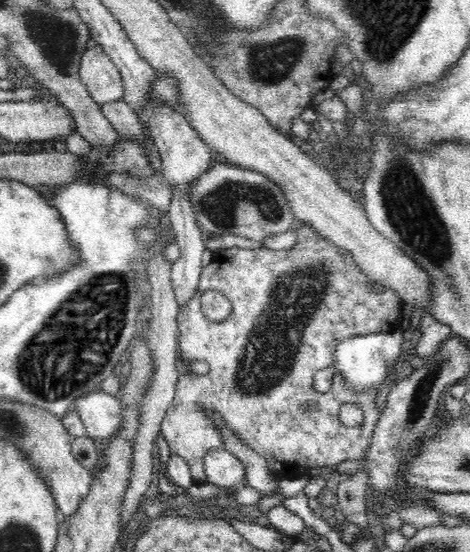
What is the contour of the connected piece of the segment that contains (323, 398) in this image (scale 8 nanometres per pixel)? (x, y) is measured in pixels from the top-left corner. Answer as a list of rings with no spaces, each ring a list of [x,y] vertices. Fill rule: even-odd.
[[[296,224],[294,228],[296,230],[296,244],[294,244],[294,248],[288,250],[274,250],[266,247],[242,249],[234,246],[213,252],[213,259],[211,262],[207,266],[202,267],[200,280],[195,288],[192,298],[187,300],[185,307],[179,309],[179,313],[177,314],[178,331],[180,333],[179,348],[184,362],[206,362],[209,366],[209,372],[204,375],[192,372],[191,374],[179,376],[174,400],[172,400],[170,408],[166,410],[164,420],[162,420],[162,424],[160,424],[160,433],[163,434],[170,452],[180,455],[180,457],[188,463],[192,480],[195,484],[208,483],[208,479],[206,479],[206,471],[204,471],[204,456],[207,456],[210,450],[224,449],[224,437],[222,437],[222,433],[218,431],[214,419],[208,417],[208,415],[204,413],[206,410],[215,410],[215,412],[221,416],[223,422],[225,422],[225,426],[227,426],[227,428],[229,428],[241,442],[247,444],[248,448],[251,448],[254,452],[263,456],[269,463],[269,468],[282,478],[293,478],[307,474],[310,468],[334,468],[341,462],[360,459],[364,454],[367,454],[369,446],[371,445],[373,430],[381,415],[381,412],[376,408],[376,395],[378,390],[370,388],[370,390],[366,390],[366,392],[362,392],[362,394],[353,392],[351,386],[345,382],[344,377],[335,372],[333,374],[333,381],[330,389],[327,392],[318,392],[318,390],[314,389],[314,378],[316,378],[316,374],[318,374],[320,370],[333,366],[334,349],[341,340],[352,336],[366,336],[366,334],[374,334],[374,332],[392,332],[394,329],[400,327],[398,315],[400,314],[400,302],[402,302],[402,300],[392,289],[388,289],[387,287],[382,287],[380,289],[378,284],[374,284],[374,282],[362,272],[359,265],[356,264],[356,261],[353,259],[349,250],[344,250],[325,239],[322,239],[311,226]],[[206,290],[219,290],[228,298],[228,300],[230,300],[230,302],[232,302],[233,311],[226,319],[220,322],[211,322],[208,321],[206,316],[200,311],[200,296],[202,296]],[[342,404],[359,405],[360,410],[363,412],[363,422],[358,426],[345,426],[338,417]]]

